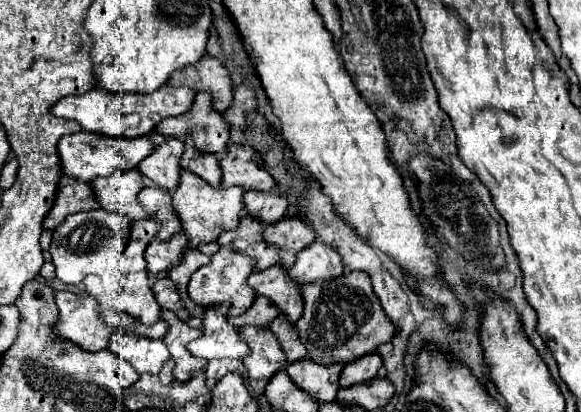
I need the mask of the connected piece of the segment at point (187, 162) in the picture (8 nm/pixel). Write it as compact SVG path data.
M185 138L183 144L185 144L185 152L179 162L181 168L197 174L209 186L217 188L221 184L221 168L219 168L217 154L199 154L199 150L195 150L191 138Z

